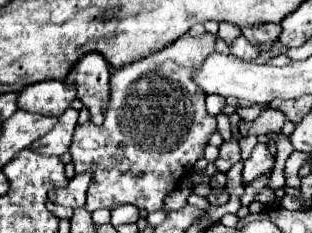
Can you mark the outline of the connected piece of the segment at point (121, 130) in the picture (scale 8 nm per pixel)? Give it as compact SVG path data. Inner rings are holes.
M185 34L175 44L111 72L111 102L105 122L101 126L95 126L93 122L77 126L69 146L75 174L93 174L85 204L87 212L95 212L99 208L115 210L123 204L133 204L147 212L161 210L165 196L177 188L181 178L187 174L187 168L191 166L193 170L193 164L203 158L205 146L211 134L217 130L217 120L205 110L205 92L193 84L193 68L197 68L197 64L201 64L201 60L213 52L215 40L217 38L213 34L205 34L203 38Z

